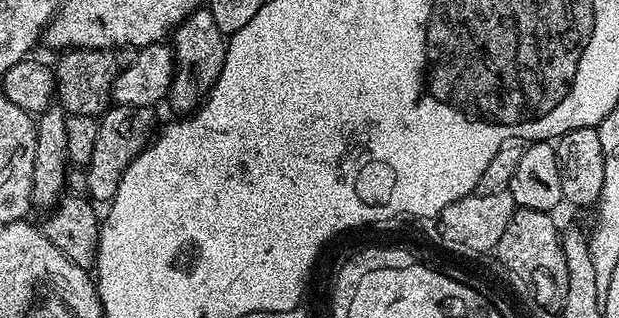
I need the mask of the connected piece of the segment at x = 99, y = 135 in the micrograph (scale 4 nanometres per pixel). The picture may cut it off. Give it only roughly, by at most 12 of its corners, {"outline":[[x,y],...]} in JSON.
{"outline":[[111,105],[98,118],[88,195],[109,204],[150,145],[151,107]]}

